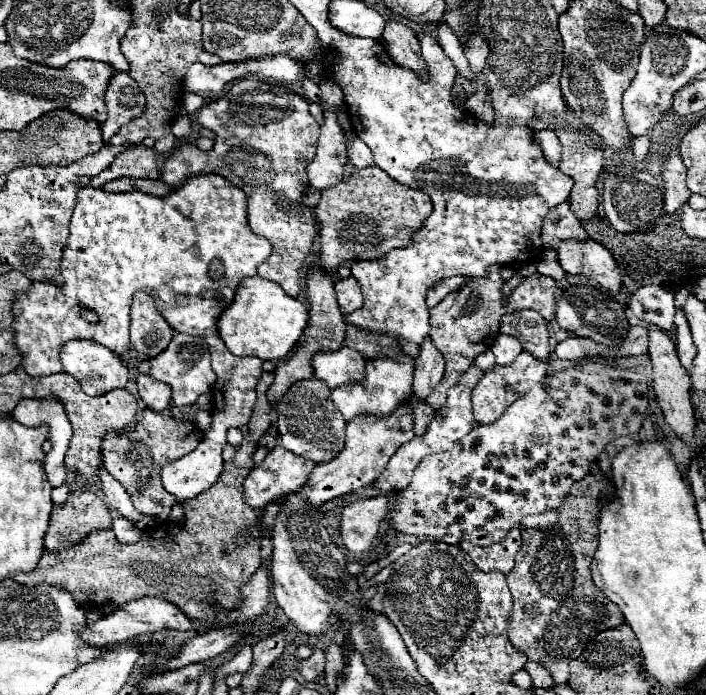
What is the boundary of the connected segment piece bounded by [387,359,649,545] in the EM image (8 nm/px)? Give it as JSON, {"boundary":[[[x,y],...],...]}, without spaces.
{"boundary":[[[595,359],[595,361],[589,361],[589,363],[581,363],[581,365],[571,365],[571,367],[563,369],[563,371],[545,375],[545,379],[541,383],[537,383],[537,387],[533,387],[529,393],[525,393],[521,399],[517,399],[495,423],[491,423],[489,427],[481,427],[479,425],[465,439],[457,441],[453,445],[453,449],[449,449],[445,453],[437,453],[437,455],[425,457],[415,467],[411,483],[405,489],[401,489],[399,493],[395,493],[395,507],[391,509],[391,513],[387,517],[389,527],[393,527],[399,533],[415,535],[415,537],[441,537],[441,535],[449,533],[449,535],[457,535],[457,537],[467,539],[467,541],[477,543],[477,545],[499,543],[509,533],[509,527],[521,527],[521,523],[519,523],[521,517],[535,515],[535,513],[545,513],[545,511],[555,511],[563,503],[565,495],[569,495],[569,487],[573,487],[577,481],[581,481],[589,473],[591,465],[595,465],[599,453],[605,449],[605,443],[609,443],[611,439],[617,439],[621,435],[635,437],[639,433],[641,419],[643,419],[645,409],[647,409],[647,393],[649,393],[647,379],[641,373],[637,373],[635,369],[619,369],[619,367],[607,365],[601,359]]]}

